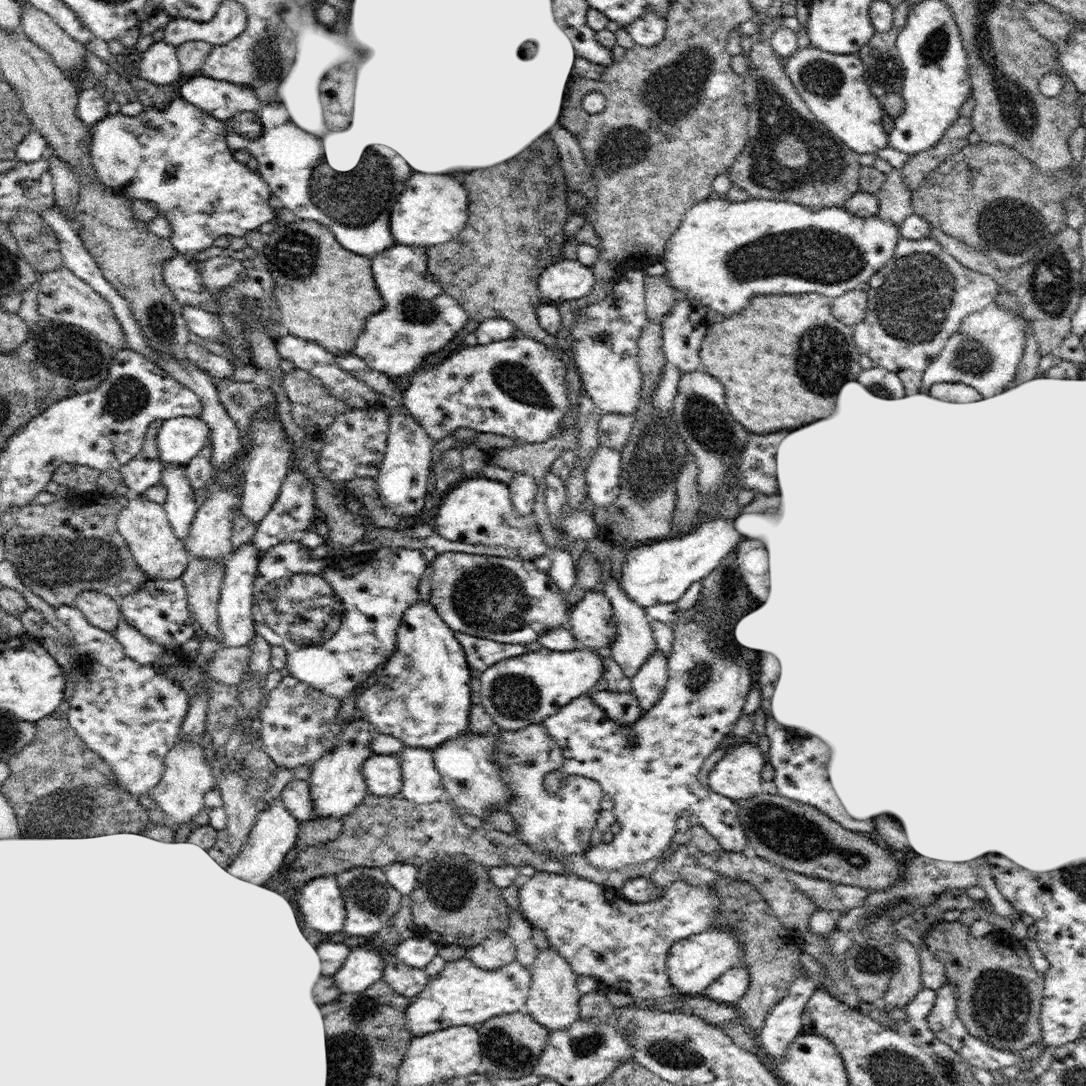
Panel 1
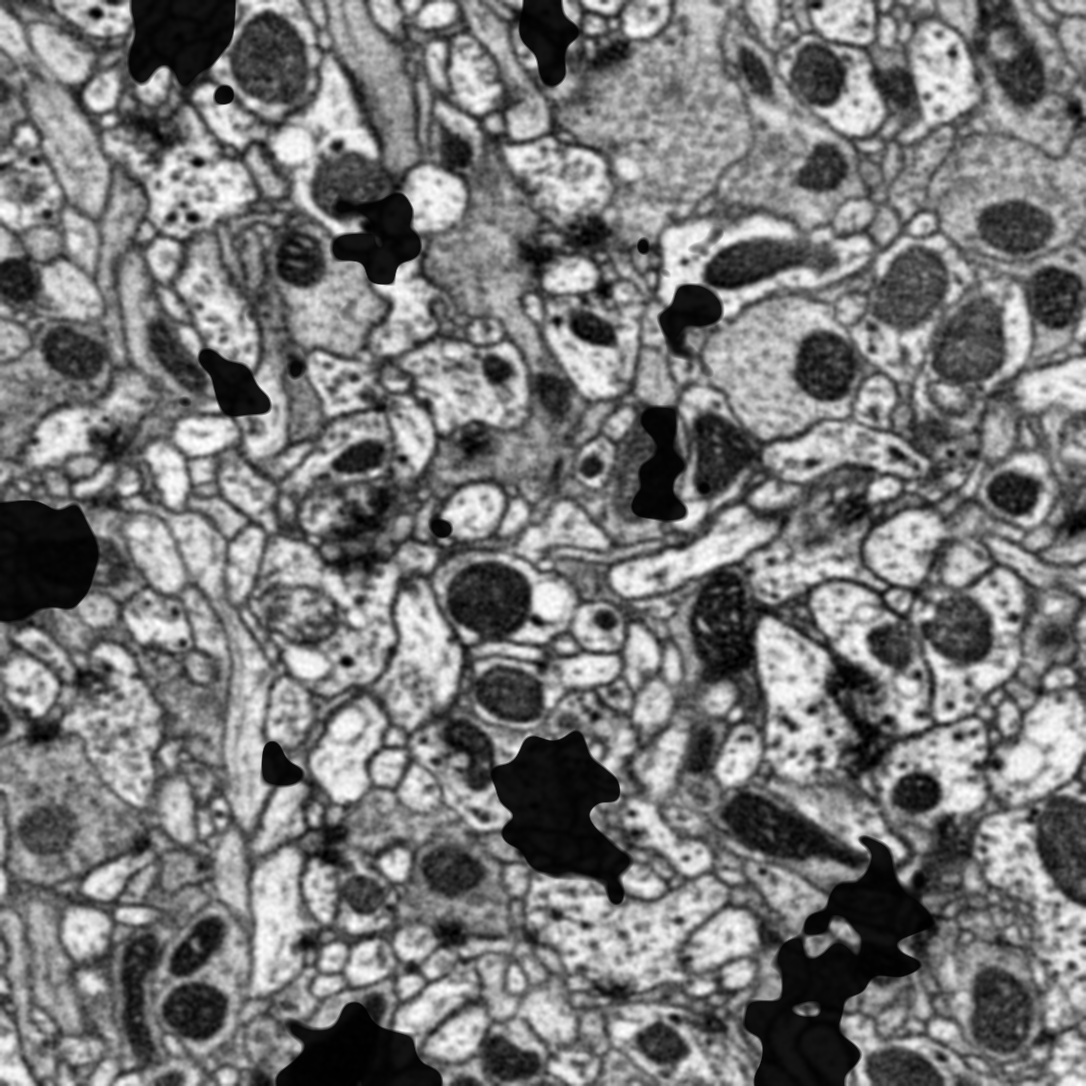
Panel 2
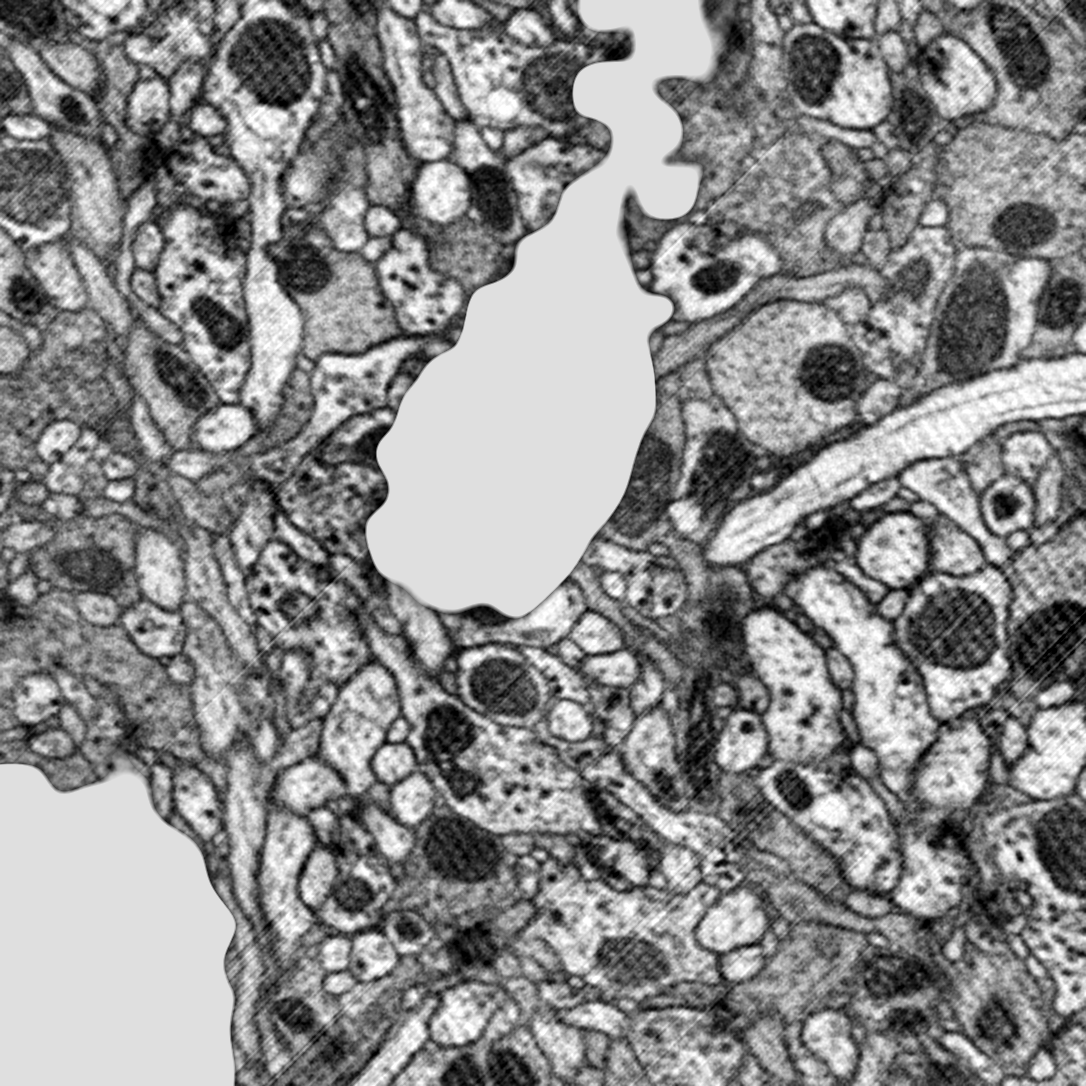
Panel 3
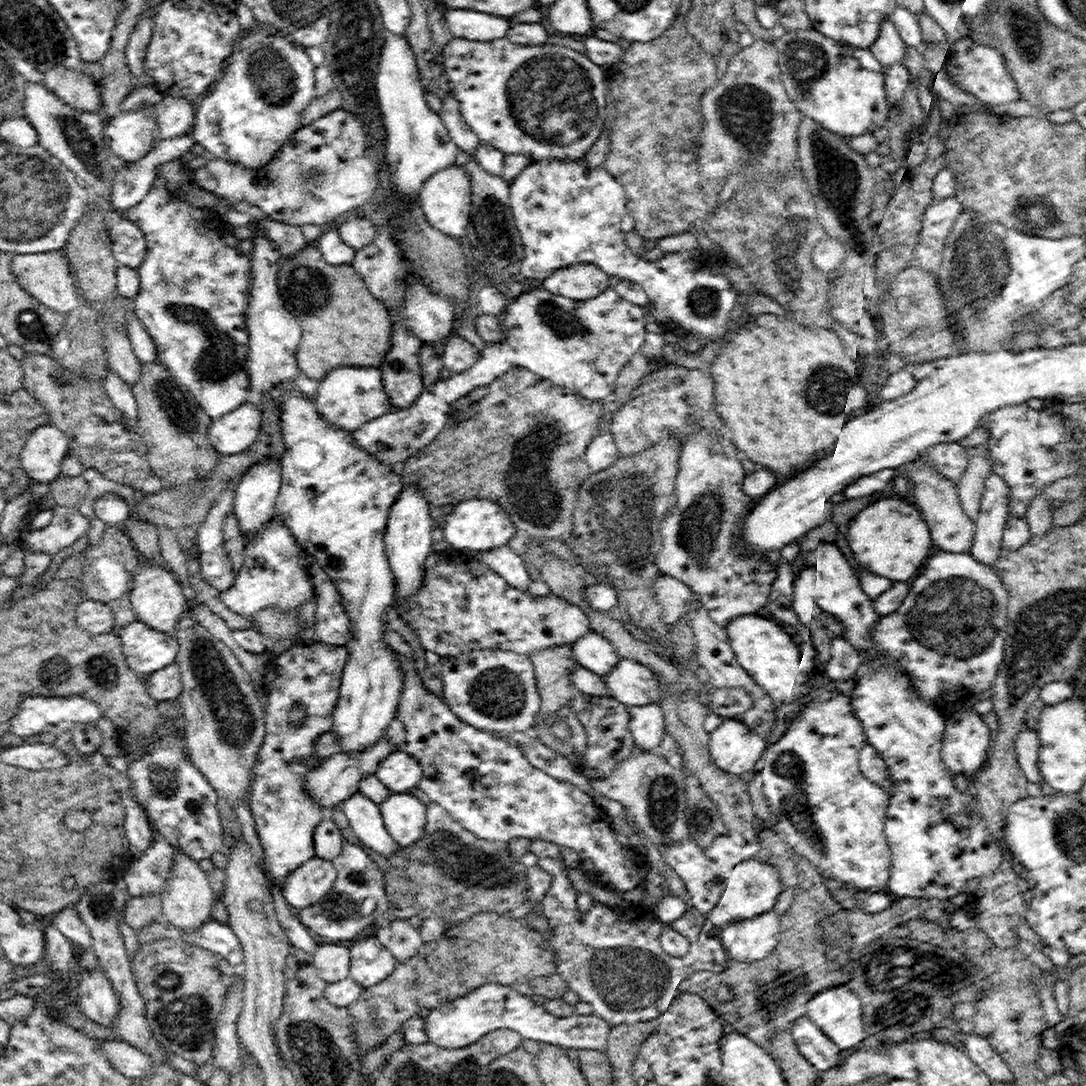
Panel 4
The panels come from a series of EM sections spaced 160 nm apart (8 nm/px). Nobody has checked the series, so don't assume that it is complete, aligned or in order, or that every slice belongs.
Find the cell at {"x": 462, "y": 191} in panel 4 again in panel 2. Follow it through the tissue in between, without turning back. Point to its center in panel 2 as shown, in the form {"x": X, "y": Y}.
{"x": 430, "y": 199}

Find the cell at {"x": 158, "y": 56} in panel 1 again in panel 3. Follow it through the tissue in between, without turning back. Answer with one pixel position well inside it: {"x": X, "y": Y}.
{"x": 149, "y": 107}

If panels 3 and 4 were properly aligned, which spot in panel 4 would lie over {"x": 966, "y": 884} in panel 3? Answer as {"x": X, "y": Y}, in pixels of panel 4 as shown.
{"x": 970, "y": 872}

